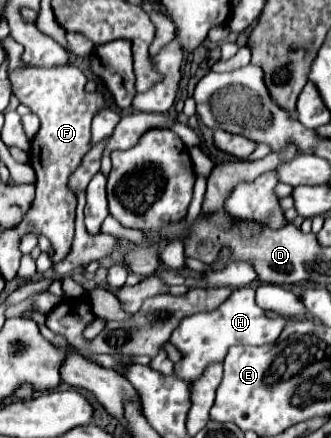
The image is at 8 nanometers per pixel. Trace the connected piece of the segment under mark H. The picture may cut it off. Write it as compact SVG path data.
M237 288L219 308L211 312L199 312L181 320L181 324L175 328L169 339L169 342L183 354L181 361L174 364L173 373L187 383L194 383L203 376L209 364L223 362L231 346L275 344L285 324L287 322L283 318L271 318L257 306L253 288Z

